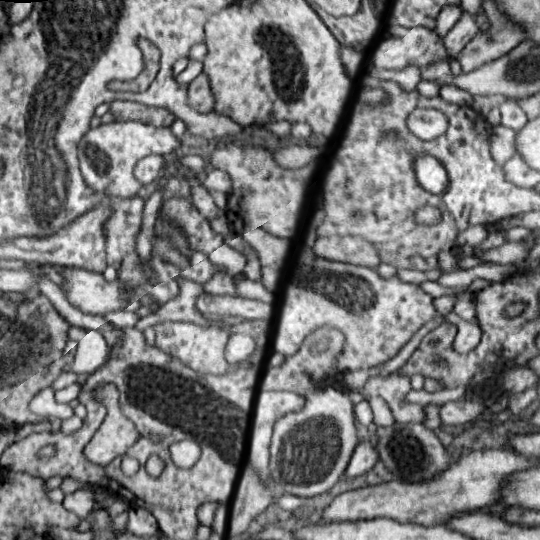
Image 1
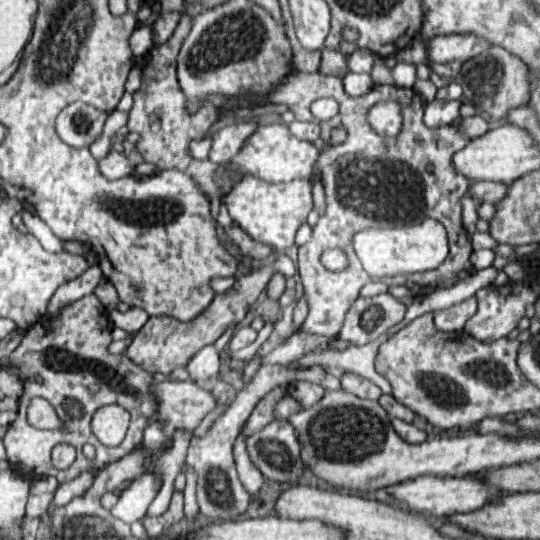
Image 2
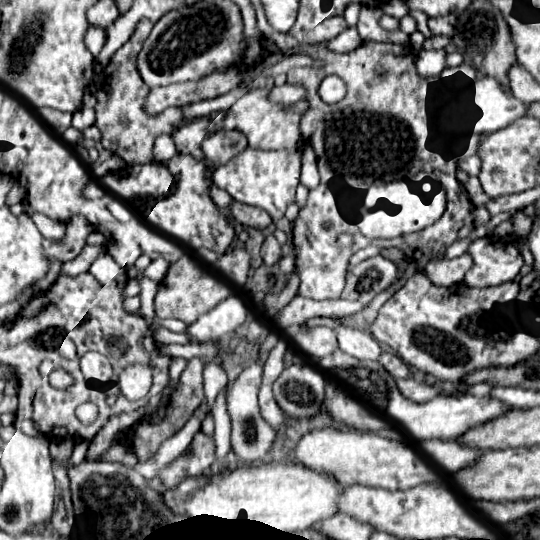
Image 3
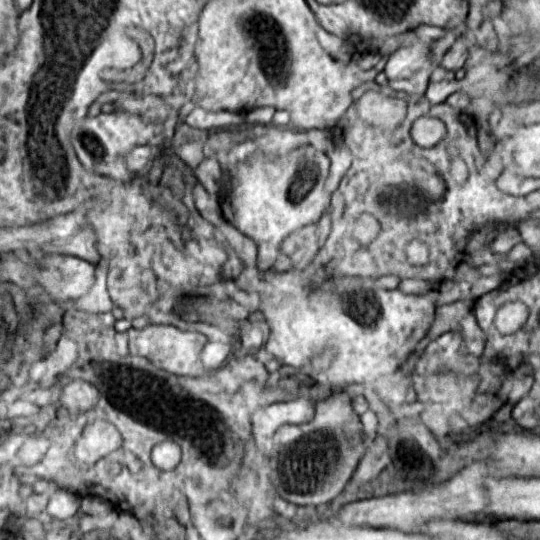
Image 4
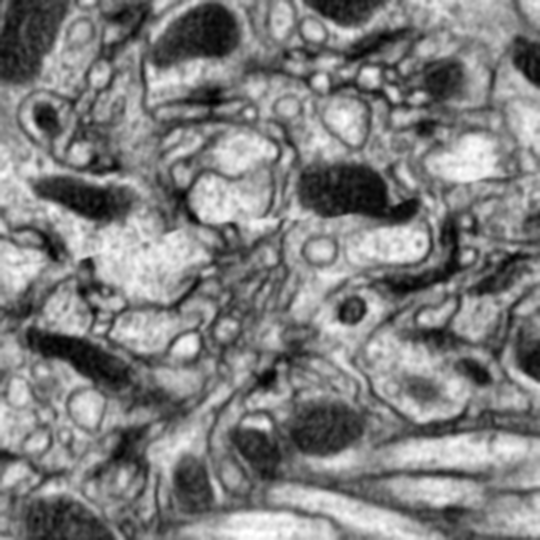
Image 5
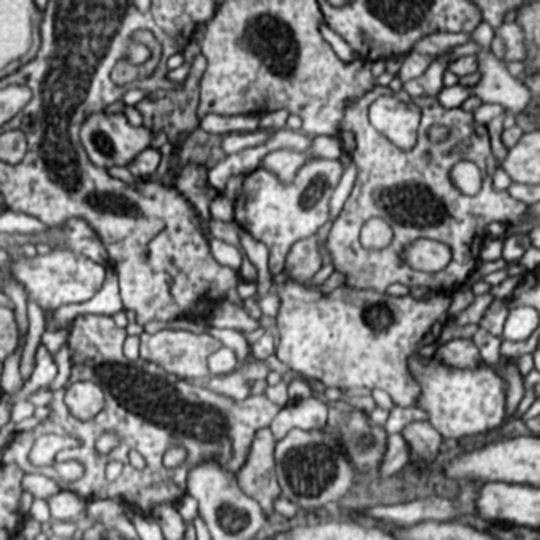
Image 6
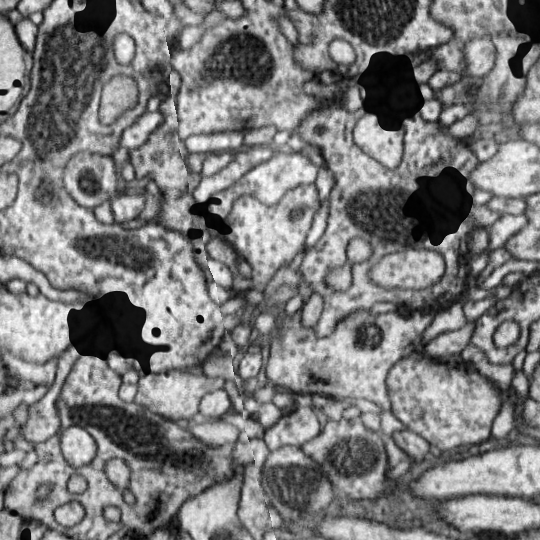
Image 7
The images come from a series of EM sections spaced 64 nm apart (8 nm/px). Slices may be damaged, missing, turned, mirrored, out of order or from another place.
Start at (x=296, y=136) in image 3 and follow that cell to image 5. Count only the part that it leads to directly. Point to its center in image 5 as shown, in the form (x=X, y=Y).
(x=242, y=150)

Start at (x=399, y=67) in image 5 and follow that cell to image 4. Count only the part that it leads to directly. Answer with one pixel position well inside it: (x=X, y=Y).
(x=455, y=61)

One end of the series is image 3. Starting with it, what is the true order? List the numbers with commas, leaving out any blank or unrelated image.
3, 2, 5, 7, 6, 4, 1

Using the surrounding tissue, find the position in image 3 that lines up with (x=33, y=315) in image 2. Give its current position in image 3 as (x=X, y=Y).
(x=32, y=300)

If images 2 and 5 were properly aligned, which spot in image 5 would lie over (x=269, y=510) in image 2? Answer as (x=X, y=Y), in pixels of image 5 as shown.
(x=242, y=499)

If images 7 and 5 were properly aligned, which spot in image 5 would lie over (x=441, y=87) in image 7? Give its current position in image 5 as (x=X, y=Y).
(x=410, y=72)

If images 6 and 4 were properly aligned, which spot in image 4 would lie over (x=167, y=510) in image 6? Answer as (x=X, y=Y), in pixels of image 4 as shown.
(x=157, y=506)

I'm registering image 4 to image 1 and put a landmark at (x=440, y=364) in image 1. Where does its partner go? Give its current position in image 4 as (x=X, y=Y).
(x=445, y=374)

